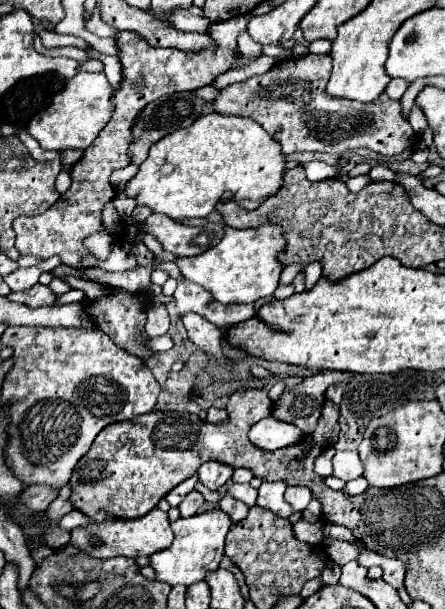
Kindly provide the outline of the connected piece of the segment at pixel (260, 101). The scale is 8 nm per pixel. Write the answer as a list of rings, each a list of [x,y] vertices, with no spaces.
[[[309,53],[303,57],[291,57],[263,75],[225,87],[215,99],[215,111],[223,115],[243,115],[257,121],[281,143],[285,155],[297,151],[343,153],[347,149],[365,147],[383,156],[395,157],[413,149],[421,141],[413,127],[403,119],[401,101],[391,99],[387,93],[381,93],[369,105],[331,97],[325,91],[329,75],[329,55]]]

